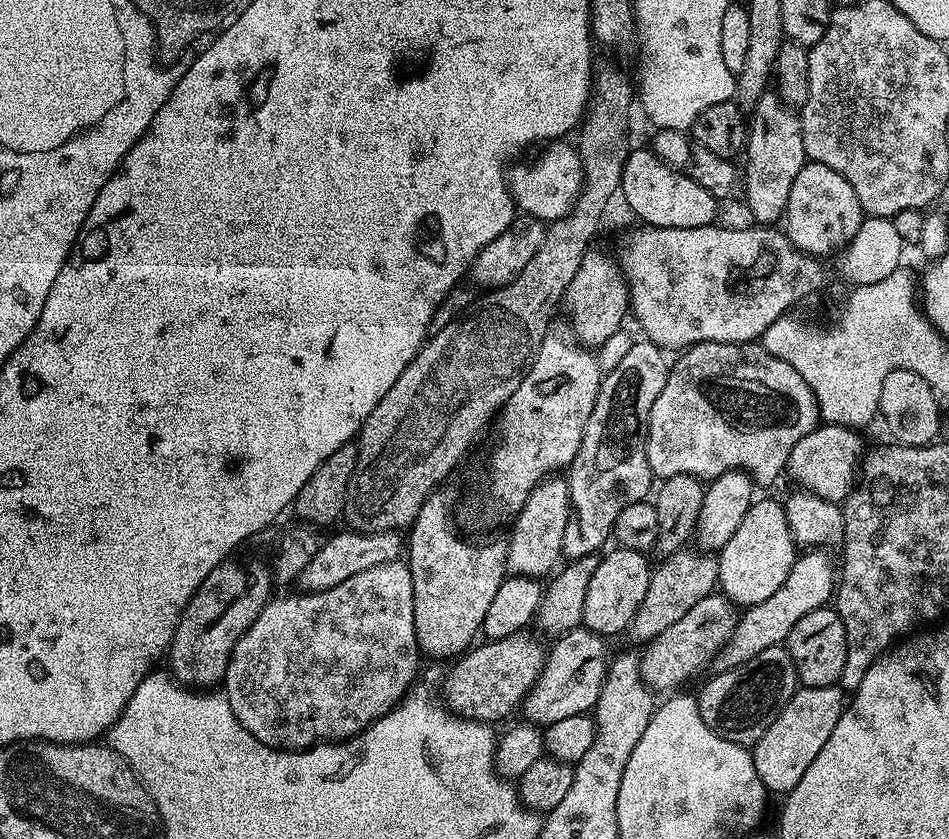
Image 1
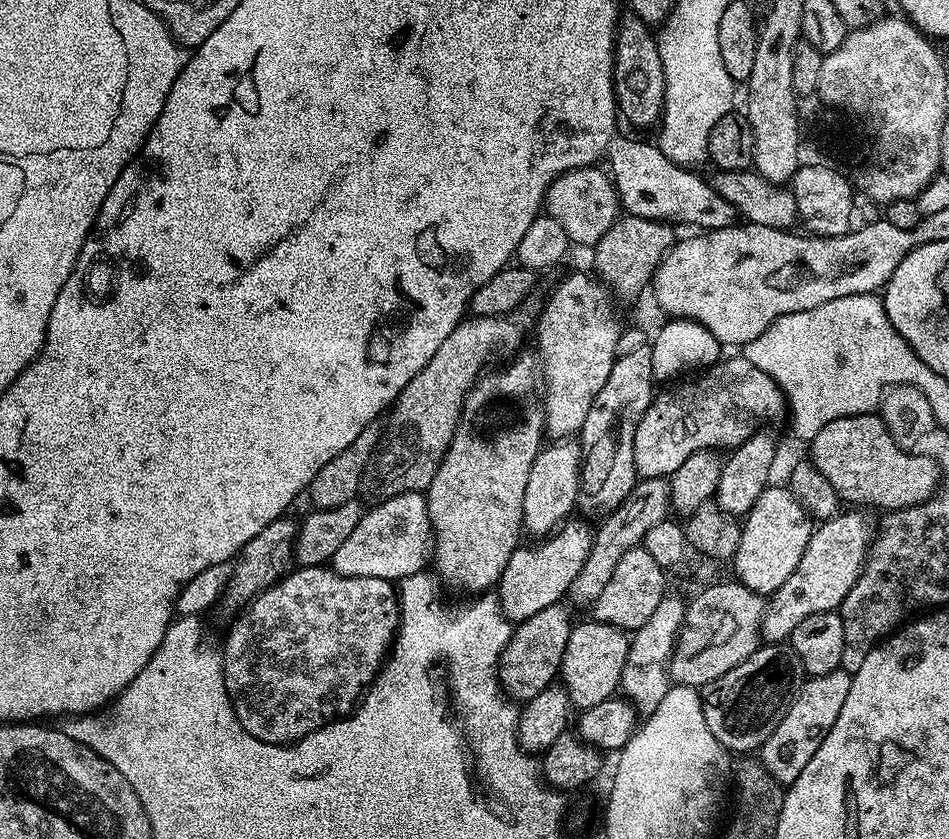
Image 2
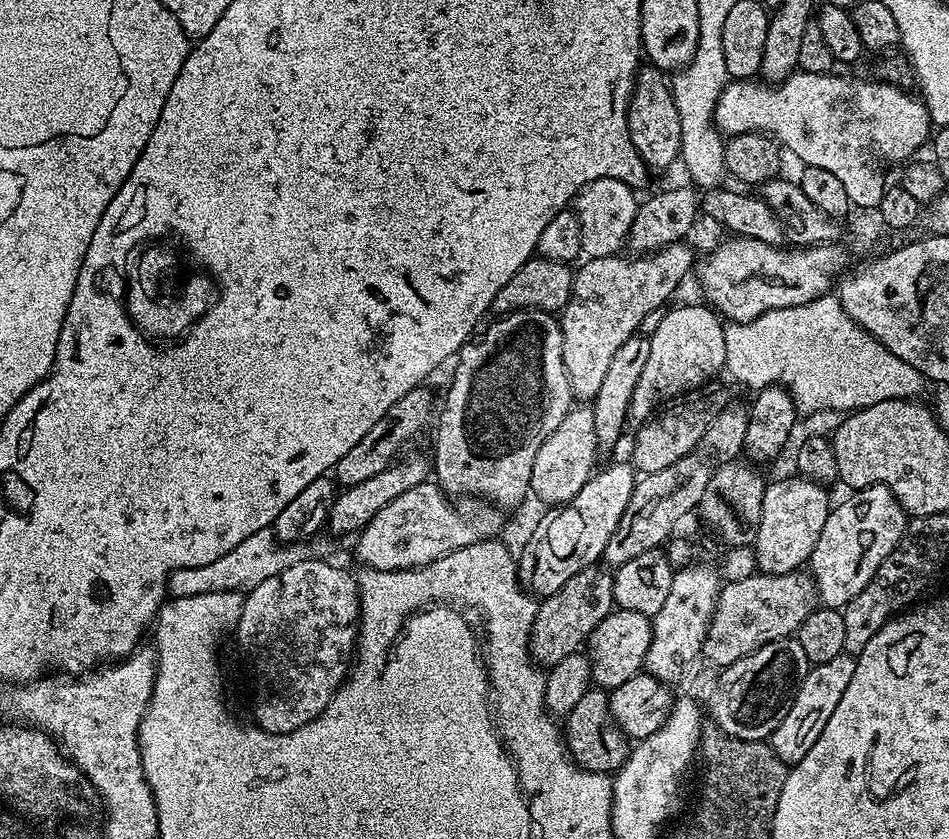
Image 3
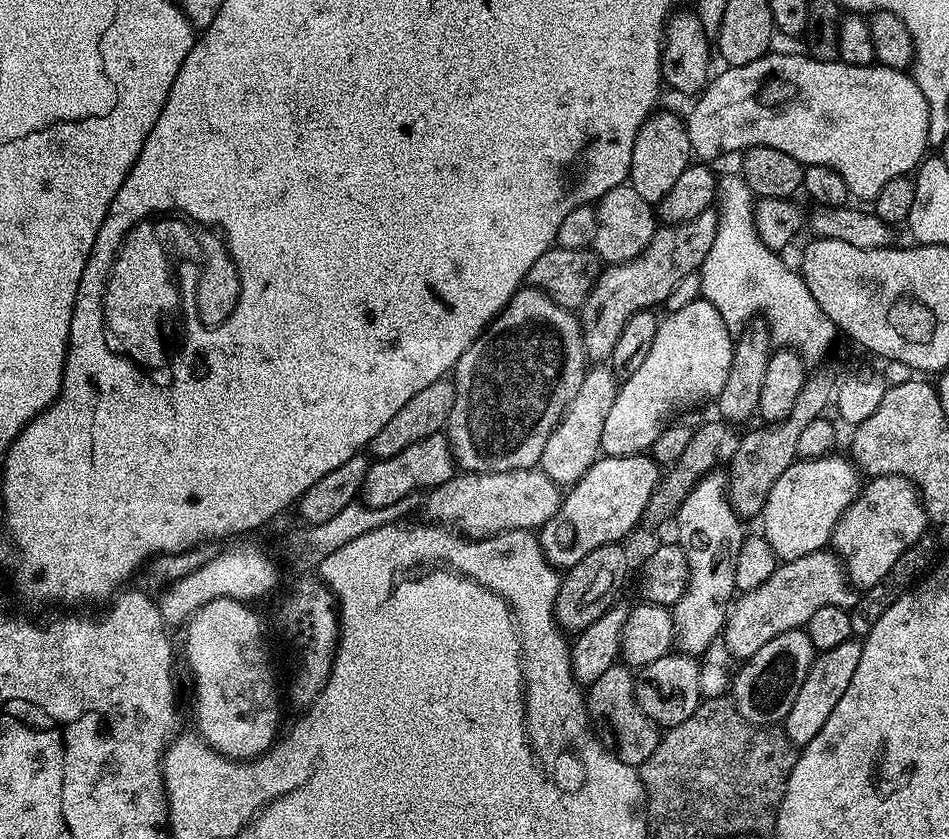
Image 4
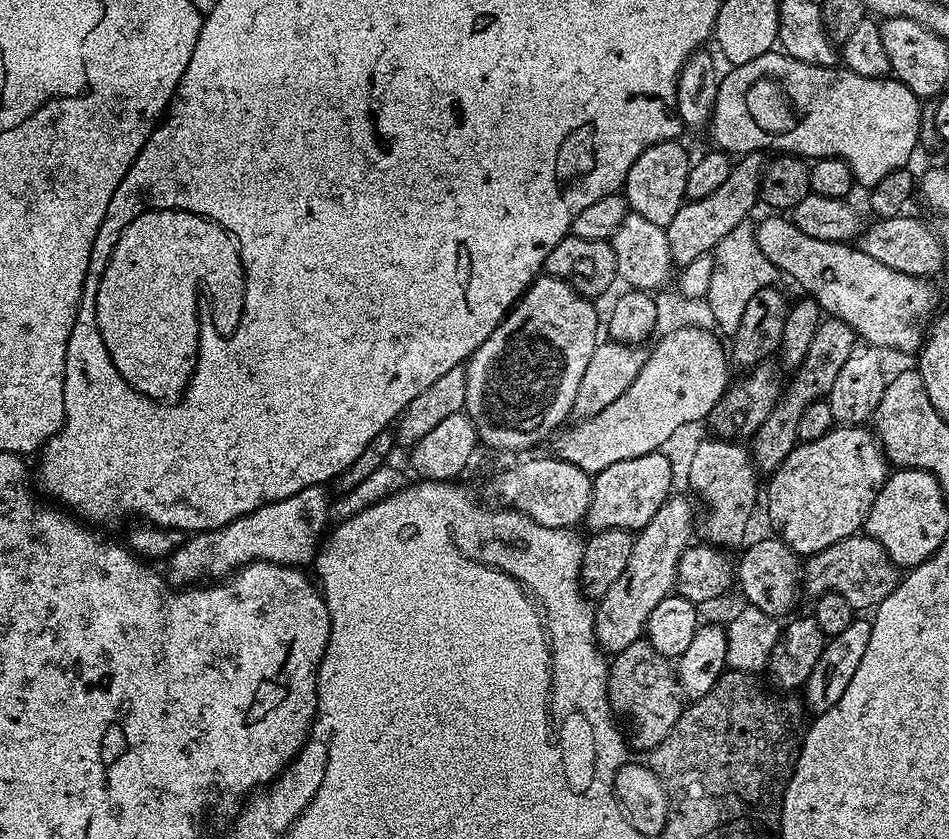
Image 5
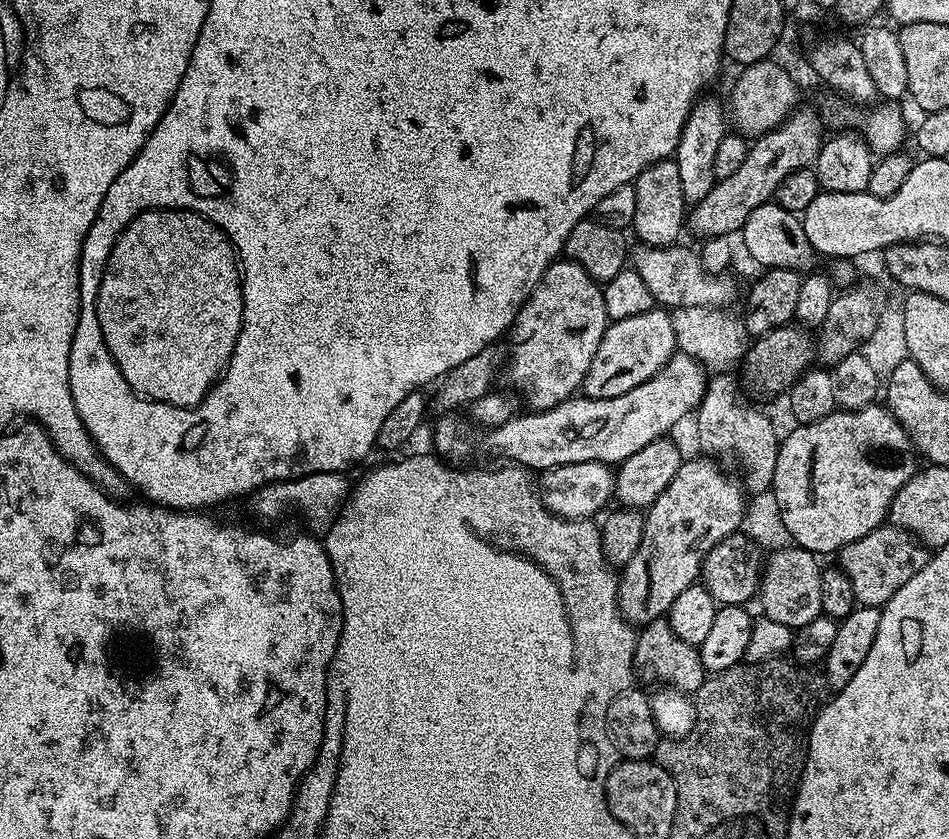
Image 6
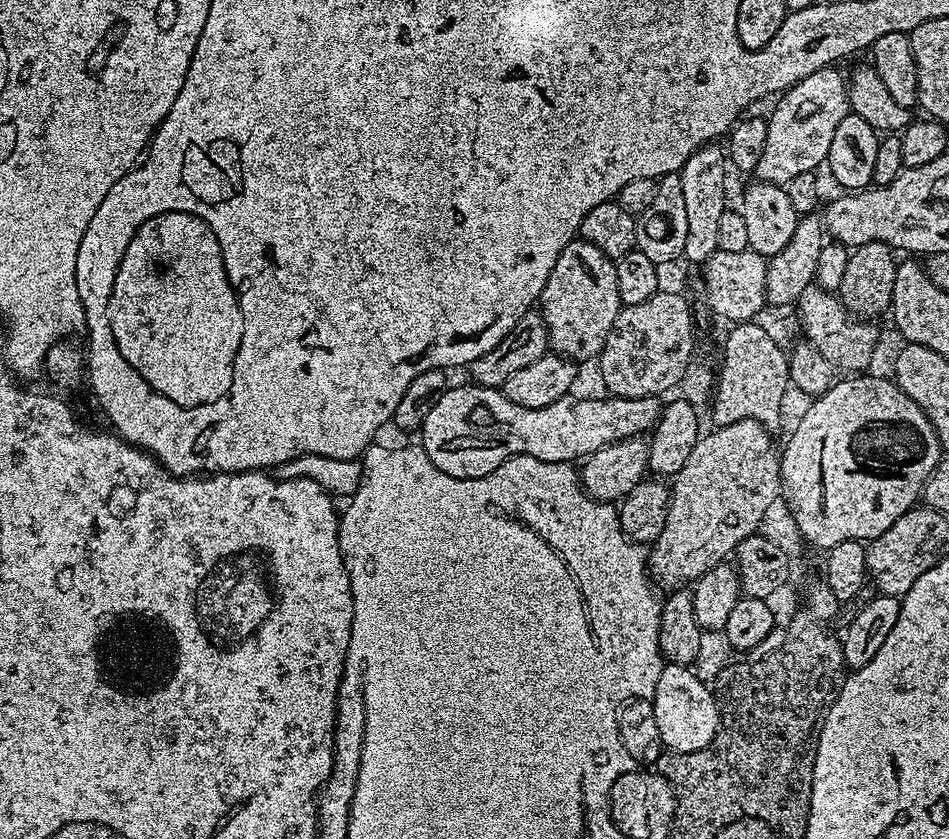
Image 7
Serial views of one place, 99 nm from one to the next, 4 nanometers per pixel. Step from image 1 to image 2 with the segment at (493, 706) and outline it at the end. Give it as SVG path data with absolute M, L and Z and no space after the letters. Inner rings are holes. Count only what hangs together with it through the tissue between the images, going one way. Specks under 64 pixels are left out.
M567 603L546 606L534 618L524 620L512 629L512 637L506 650L500 655L498 675L500 687L513 701L523 702L542 694L559 677L562 658L566 654L566 642L574 627L572 612Z

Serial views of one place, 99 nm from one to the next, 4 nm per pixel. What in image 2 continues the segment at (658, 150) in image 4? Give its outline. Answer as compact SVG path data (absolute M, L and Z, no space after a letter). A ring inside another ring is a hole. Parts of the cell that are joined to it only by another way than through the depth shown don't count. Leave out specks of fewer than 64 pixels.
M631 10L621 15L620 23L616 26L616 65L612 81L620 116L624 115L636 128L655 129L661 123L666 78L662 70L658 36L649 24L642 22L642 18L638 18Z

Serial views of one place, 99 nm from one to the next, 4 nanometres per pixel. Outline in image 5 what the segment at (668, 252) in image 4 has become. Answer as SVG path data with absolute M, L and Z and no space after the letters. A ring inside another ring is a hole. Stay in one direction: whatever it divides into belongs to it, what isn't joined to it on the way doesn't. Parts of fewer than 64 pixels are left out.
M751 152L745 155L733 167L730 178L701 200L688 200L674 214L674 222L670 222L666 229L668 233L668 245L672 251L673 265L683 266L696 258L711 253L734 230L734 226L745 223L749 219L748 215L752 212L752 207L758 204L760 195L760 177L764 175L766 160L760 152ZM741 162L741 164L740 164Z

